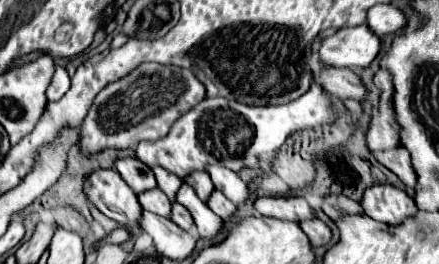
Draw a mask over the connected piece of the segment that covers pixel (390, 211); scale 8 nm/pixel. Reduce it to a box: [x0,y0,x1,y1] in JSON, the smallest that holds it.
[359,185,417,225]

